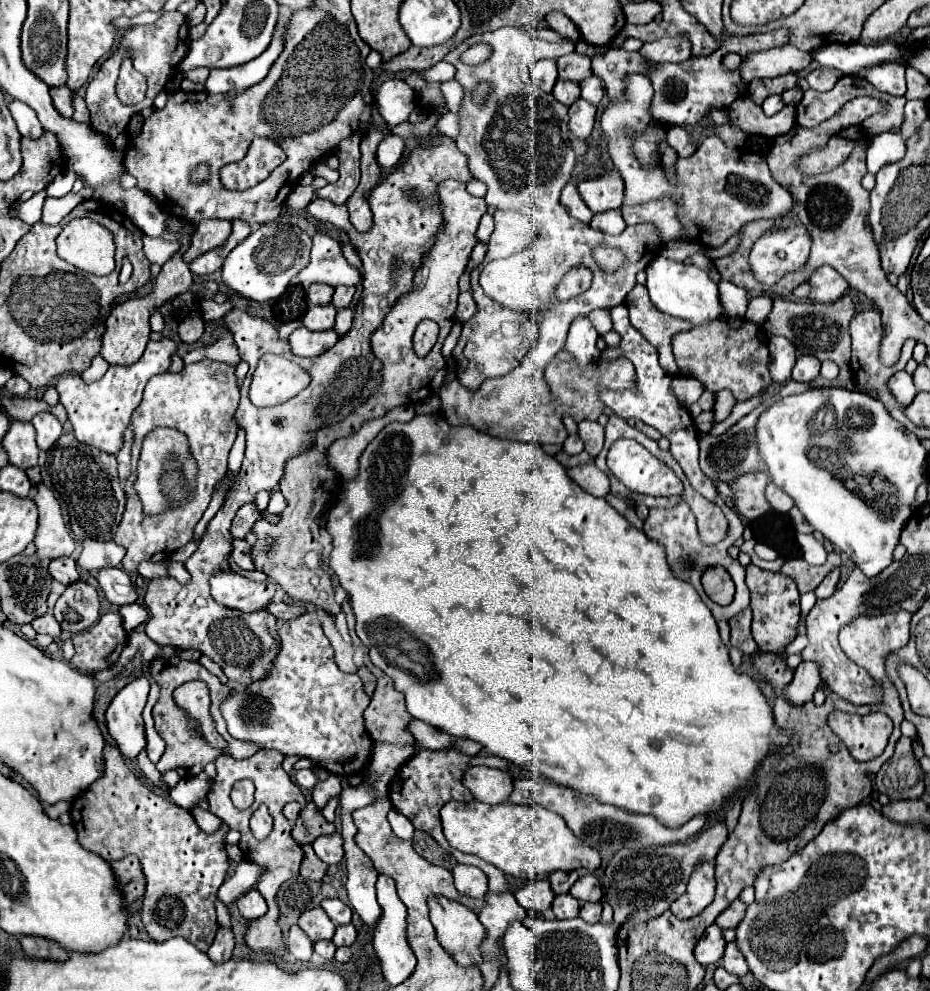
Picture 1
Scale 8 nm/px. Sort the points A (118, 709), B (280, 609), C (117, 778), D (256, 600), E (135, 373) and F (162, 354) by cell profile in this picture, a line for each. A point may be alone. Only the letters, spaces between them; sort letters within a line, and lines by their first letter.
A
B
C
D
E F

